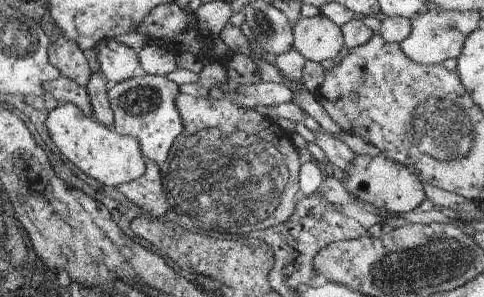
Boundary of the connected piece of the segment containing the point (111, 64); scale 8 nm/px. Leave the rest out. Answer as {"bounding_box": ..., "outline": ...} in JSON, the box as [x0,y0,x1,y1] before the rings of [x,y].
{"bounding_box":[93,38,139,85],"outline":[[[114,38],[101,39],[93,47],[100,65],[100,75],[109,85],[129,80],[139,65],[139,50],[119,43]]]}

